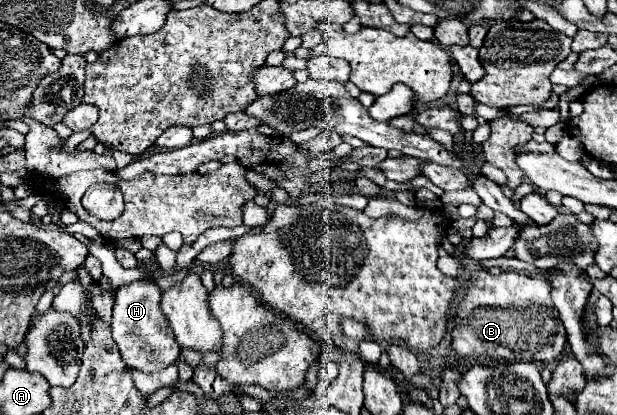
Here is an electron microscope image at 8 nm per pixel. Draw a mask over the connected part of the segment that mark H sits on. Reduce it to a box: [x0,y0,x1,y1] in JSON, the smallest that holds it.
[112,282,180,372]

